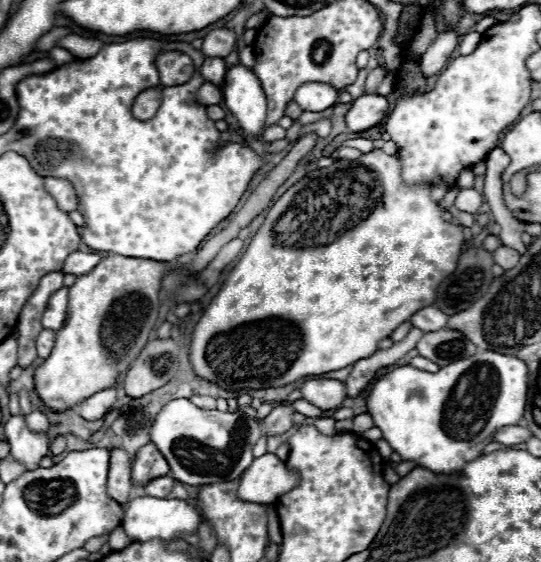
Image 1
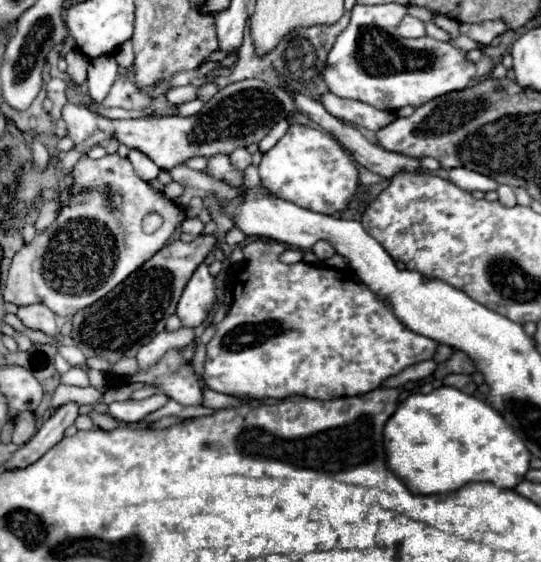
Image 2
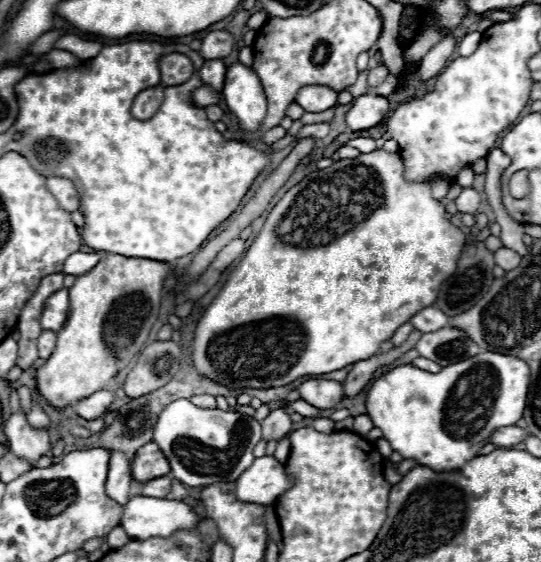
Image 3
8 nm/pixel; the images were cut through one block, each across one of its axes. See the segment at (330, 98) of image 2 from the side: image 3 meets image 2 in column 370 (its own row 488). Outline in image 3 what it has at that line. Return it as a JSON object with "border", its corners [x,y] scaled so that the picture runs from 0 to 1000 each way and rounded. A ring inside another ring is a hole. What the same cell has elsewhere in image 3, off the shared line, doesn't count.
{"border":[[[207,804],[203,811],[203,836],[196,851],[196,879],[214,890],[218,897],[237,893],[240,875],[240,819],[229,804]]]}

